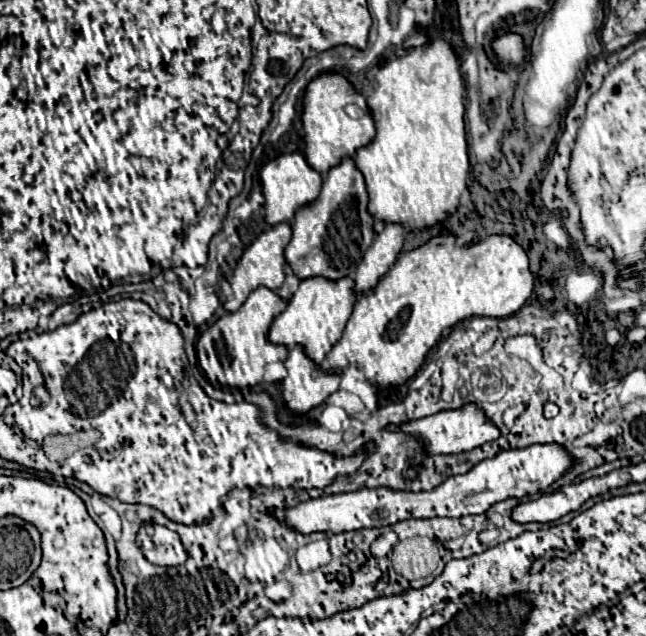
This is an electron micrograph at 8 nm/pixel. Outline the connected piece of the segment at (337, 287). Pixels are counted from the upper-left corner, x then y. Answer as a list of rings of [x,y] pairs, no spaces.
[[[325,278],[303,280],[293,300],[273,320],[269,330],[269,342],[283,344],[287,348],[299,344],[303,346],[303,352],[311,360],[315,360],[315,364],[321,364],[329,354],[329,350],[339,342],[339,336],[343,334],[347,318],[353,312],[353,306],[355,306],[355,294],[353,294],[351,278],[343,278],[339,282],[329,282]]]

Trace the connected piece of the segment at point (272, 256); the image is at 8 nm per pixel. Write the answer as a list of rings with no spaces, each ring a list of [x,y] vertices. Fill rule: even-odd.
[[[277,224],[275,228],[269,228],[261,236],[257,236],[257,240],[243,252],[243,256],[239,258],[235,270],[229,276],[229,284],[231,284],[231,290],[233,290],[233,298],[223,302],[223,308],[227,312],[235,312],[247,300],[247,296],[253,290],[257,290],[259,286],[267,286],[271,290],[281,288],[281,284],[285,280],[285,274],[283,274],[283,264],[285,264],[283,250],[289,244],[289,240],[291,240],[291,226],[289,224]]]

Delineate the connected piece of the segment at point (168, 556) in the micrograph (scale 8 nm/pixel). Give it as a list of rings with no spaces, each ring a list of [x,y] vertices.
[[[155,522],[141,524],[137,532],[137,544],[151,564],[177,566],[183,564],[187,558],[179,534]]]

